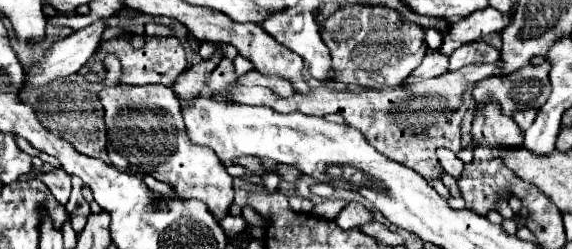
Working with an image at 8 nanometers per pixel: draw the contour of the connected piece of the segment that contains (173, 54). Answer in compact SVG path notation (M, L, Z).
M118 37L118 39L110 39L102 43L102 47L94 53L94 57L102 61L108 53L116 53L116 57L122 61L120 83L126 83L126 85L148 85L148 83L172 85L176 77L186 69L186 53L178 39L168 41L168 37L146 37L144 49L134 51L126 39Z

